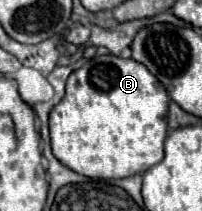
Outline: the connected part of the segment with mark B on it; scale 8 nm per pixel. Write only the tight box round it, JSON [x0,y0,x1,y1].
[50,55,170,179]

